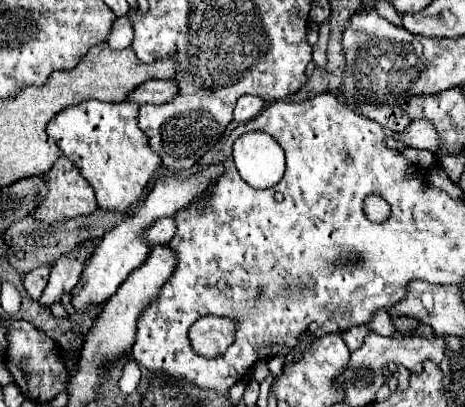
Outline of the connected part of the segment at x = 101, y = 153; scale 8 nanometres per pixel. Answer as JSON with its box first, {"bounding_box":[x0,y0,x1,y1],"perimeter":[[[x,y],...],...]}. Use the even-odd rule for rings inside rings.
{"bounding_box":[48,100,162,214],"perimeter":[[[88,100],[88,102],[80,102],[76,106],[68,106],[50,120],[48,134],[56,140],[62,154],[68,156],[78,168],[82,168],[82,176],[94,188],[98,206],[104,210],[118,210],[118,212],[126,214],[130,208],[134,208],[138,204],[148,180],[162,166],[162,160],[150,150],[146,134],[138,128],[138,106],[130,104],[130,102],[106,104],[106,102]]]}

